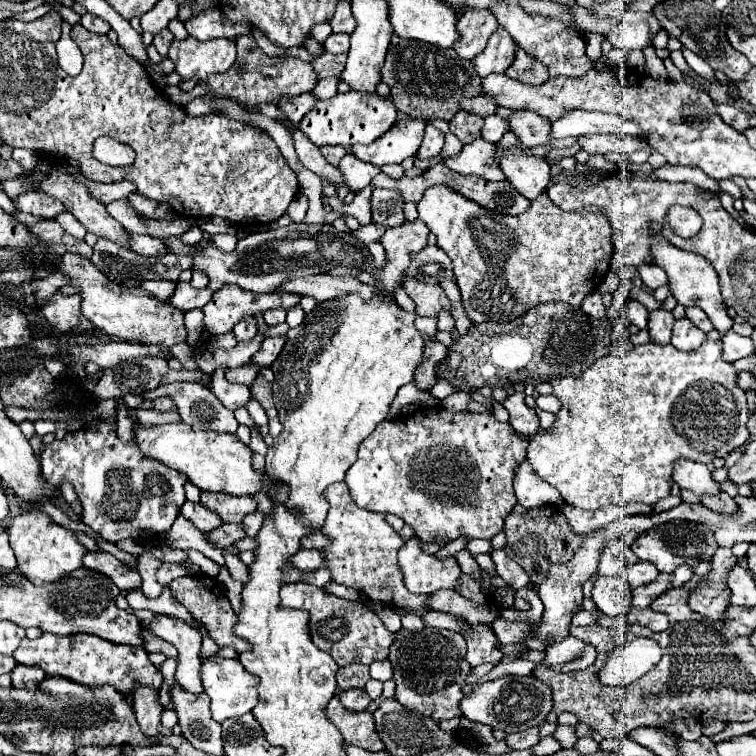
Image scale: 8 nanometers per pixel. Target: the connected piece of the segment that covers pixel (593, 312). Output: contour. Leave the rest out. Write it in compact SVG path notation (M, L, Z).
M593 291L591 295L587 295L587 299L583 301L583 307L581 307L589 317L593 319L605 319L605 305L601 301L601 295L597 291Z

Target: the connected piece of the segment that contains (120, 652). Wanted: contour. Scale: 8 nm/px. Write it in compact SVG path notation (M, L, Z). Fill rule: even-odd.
M43 633L39 639L23 639L17 651L13 653L17 663L25 665L37 665L47 675L61 675L75 683L83 683L87 687L99 687L99 685L113 685L117 691L123 691L123 695L131 695L131 689L135 683L149 685L153 689L161 687L163 675L159 669L149 661L147 651L143 647L127 647L117 645L107 639L101 639L97 635L69 635L59 637L53 633Z

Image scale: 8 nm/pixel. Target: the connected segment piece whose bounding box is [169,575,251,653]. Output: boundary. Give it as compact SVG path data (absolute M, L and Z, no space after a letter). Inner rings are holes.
M199 575L199 577L181 577L181 579L175 579L175 581L169 583L171 593L175 595L175 599L177 599L181 605L185 605L187 611L189 611L197 621L201 621L201 623L207 627L211 639L213 639L219 647L233 647L235 651L243 653L243 651L251 649L251 643L247 643L245 639L239 639L239 637L235 635L233 627L235 627L235 623L237 623L237 617L235 617L235 613L233 613L233 609L231 609L231 605L229 605L229 599L225 601L223 591L217 593L219 585L221 585L221 583L219 583L217 579L205 577L205 575Z

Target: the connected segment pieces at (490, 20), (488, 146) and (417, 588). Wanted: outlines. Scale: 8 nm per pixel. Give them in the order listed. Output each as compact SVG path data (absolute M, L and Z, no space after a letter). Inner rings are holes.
M487 9L465 11L457 21L459 39L453 43L455 53L461 59L475 59L475 55L479 55L485 49L495 29L495 17Z
M475 139L467 145L463 145L463 149L457 155L451 155L451 157L437 155L431 159L419 159L417 155L413 155L413 163L415 163L415 167L419 167L423 171L427 171L429 167L433 167L437 163L447 163L447 167L451 167L459 175L479 175L487 181L503 181L505 175L503 175L501 167L495 163L493 153L495 153L493 143Z
M413 537L399 549L399 569L405 587L415 595L431 597L437 589L457 589L461 569L453 557L439 561L421 551L419 541Z

